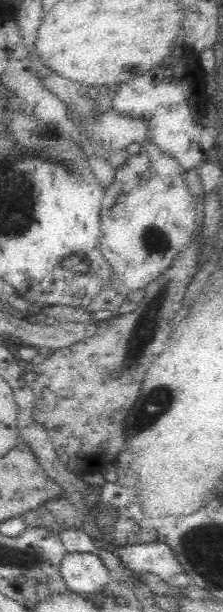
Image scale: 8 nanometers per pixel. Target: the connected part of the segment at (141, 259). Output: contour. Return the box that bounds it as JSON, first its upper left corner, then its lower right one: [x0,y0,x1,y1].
[99,139,200,299]

